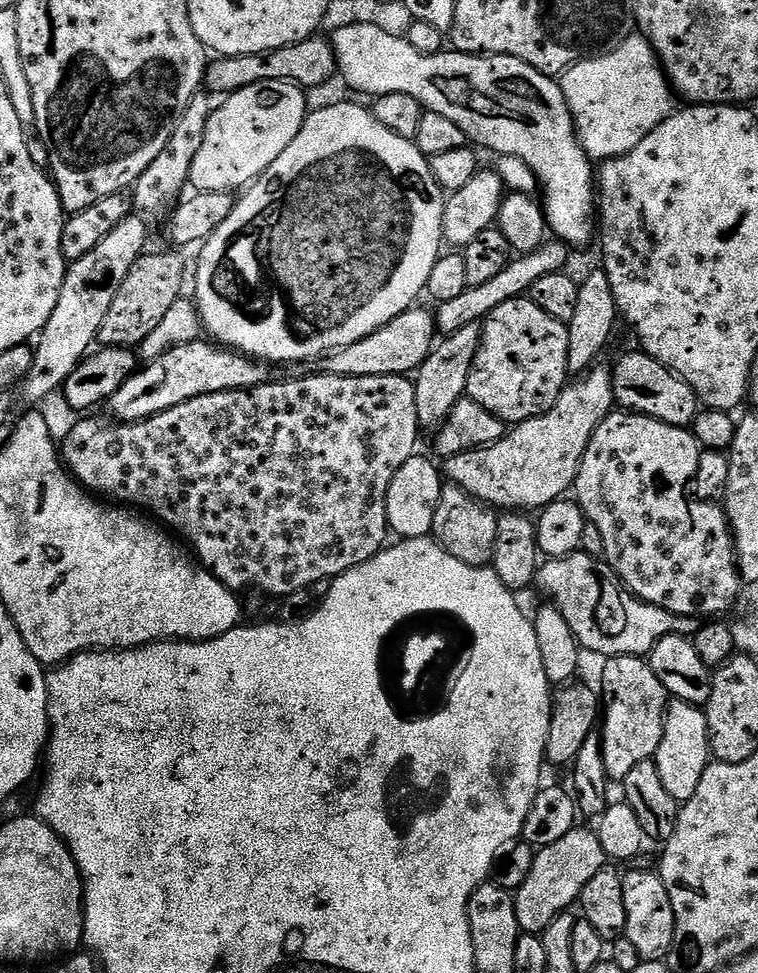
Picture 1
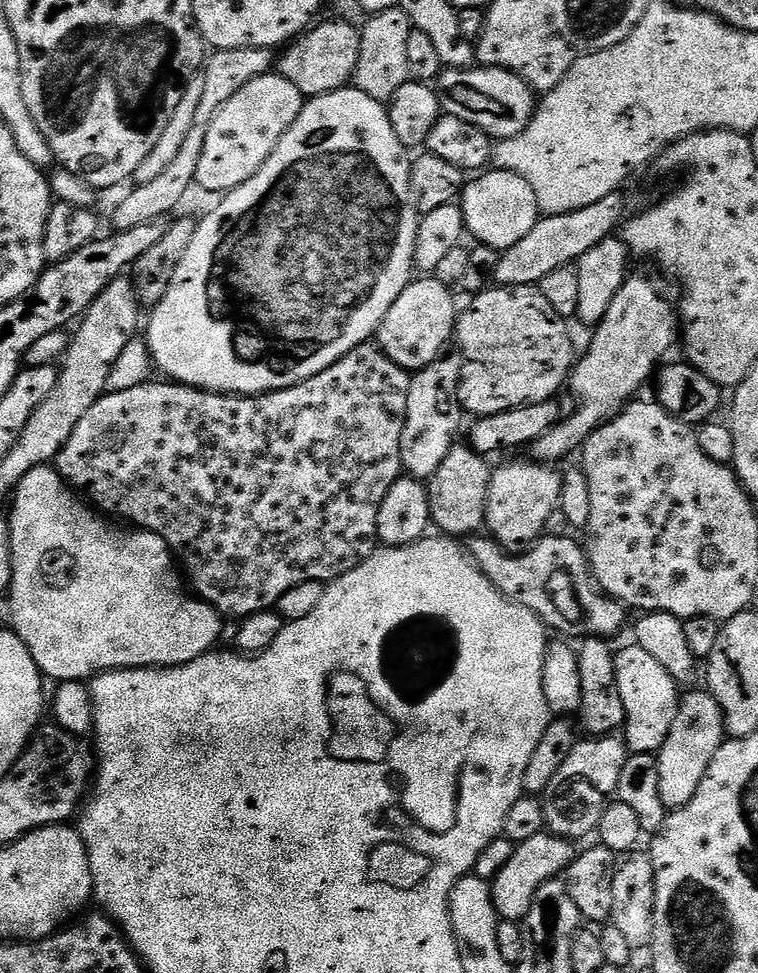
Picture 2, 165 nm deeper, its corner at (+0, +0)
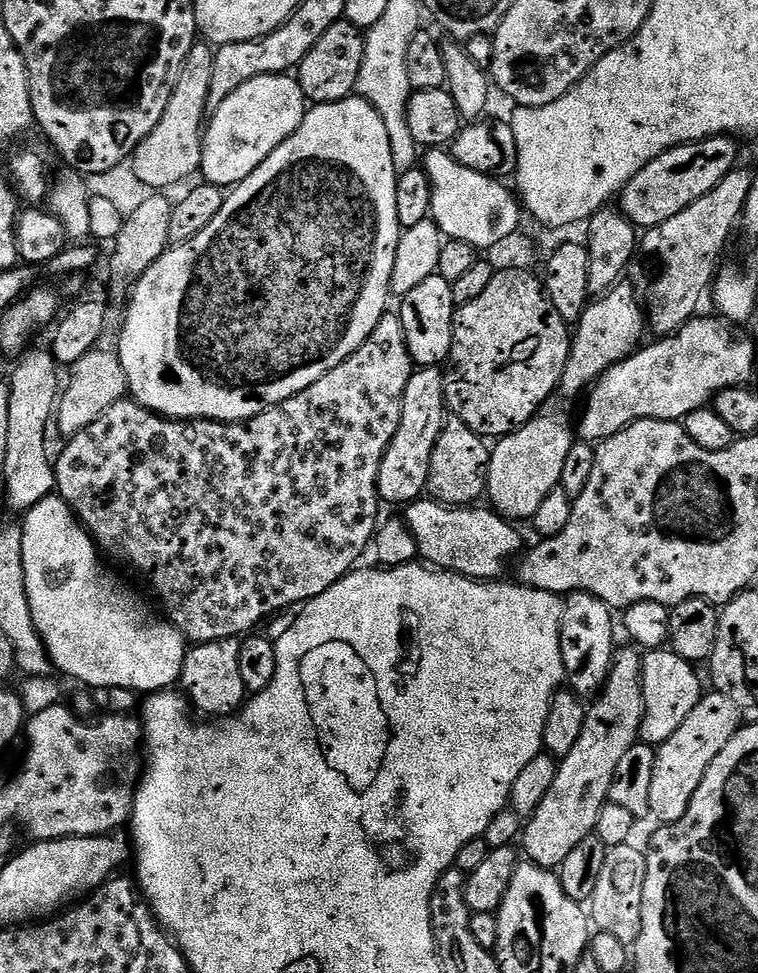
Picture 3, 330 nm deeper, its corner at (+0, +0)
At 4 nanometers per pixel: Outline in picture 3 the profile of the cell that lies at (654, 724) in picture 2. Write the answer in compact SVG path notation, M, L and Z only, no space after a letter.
M667 647L648 650L642 656L642 690L644 691L644 717L640 723L639 739L643 743L659 746L666 742L666 738L670 738L670 734L674 734L674 730L678 730L678 726L682 726L682 722L686 722L686 714L690 714L690 710L694 710L694 706L698 706L702 689L700 689L700 676L697 669L689 660L684 660L677 652L669 650Z

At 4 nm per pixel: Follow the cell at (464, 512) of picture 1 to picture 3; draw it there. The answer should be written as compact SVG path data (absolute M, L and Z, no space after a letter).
M455 418L445 419L442 434L438 434L438 442L434 446L434 454L430 458L430 474L428 475L427 495L439 504L447 504L450 508L463 508L477 503L479 496L488 491L488 467L492 461L492 453L485 437L479 436L466 422Z

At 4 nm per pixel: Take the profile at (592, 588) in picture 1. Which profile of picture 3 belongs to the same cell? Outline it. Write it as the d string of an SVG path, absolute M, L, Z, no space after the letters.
M421 498L407 505L406 523L416 539L416 551L429 565L477 582L492 582L504 572L508 560L515 561L525 547L515 523L505 520L491 507L450 508L431 498Z

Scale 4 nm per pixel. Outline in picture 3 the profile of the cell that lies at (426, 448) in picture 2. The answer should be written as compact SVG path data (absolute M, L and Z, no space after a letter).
M439 367L413 371L404 391L398 434L394 434L386 450L376 483L376 489L385 505L407 506L425 495L430 474L430 458L434 454L438 434L442 434L444 429L445 419L444 372Z

